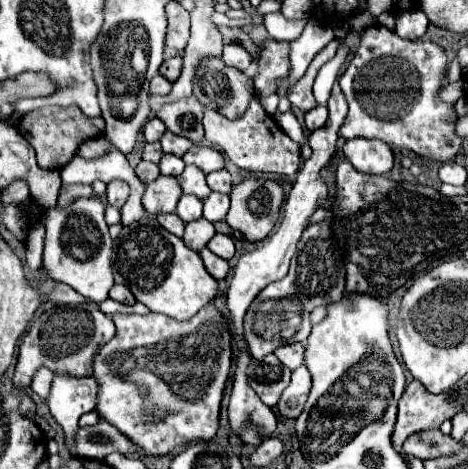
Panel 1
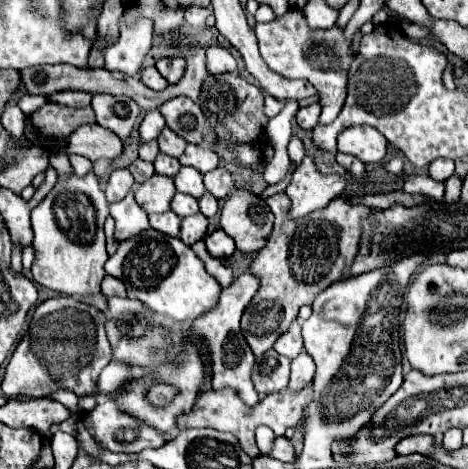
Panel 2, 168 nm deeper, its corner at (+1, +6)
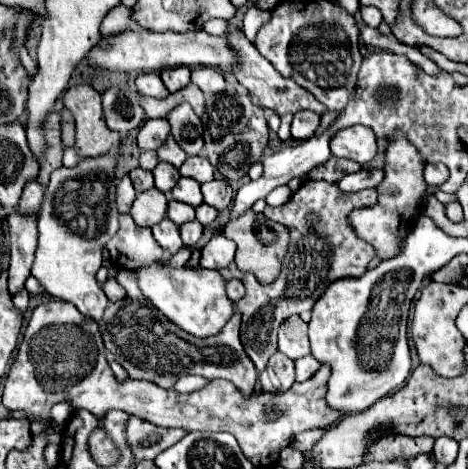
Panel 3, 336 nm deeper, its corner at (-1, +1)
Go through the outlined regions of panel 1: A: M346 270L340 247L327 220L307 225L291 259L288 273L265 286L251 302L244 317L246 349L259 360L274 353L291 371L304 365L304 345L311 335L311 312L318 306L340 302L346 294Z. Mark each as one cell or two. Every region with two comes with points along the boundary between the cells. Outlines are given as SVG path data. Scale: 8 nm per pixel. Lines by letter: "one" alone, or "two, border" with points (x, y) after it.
A: two, border (304, 344), (298, 341), (284, 343), (274, 352)

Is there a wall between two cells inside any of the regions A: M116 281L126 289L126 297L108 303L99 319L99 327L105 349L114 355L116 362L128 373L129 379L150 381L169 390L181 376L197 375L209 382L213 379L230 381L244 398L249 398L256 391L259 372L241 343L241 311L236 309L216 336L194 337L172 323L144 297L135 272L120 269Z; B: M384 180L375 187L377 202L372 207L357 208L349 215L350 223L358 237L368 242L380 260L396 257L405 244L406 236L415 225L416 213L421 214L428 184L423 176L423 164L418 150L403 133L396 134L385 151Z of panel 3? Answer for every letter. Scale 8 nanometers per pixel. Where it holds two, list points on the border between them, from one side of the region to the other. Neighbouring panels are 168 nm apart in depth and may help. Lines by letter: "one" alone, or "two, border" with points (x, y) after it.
A: one
B: one

